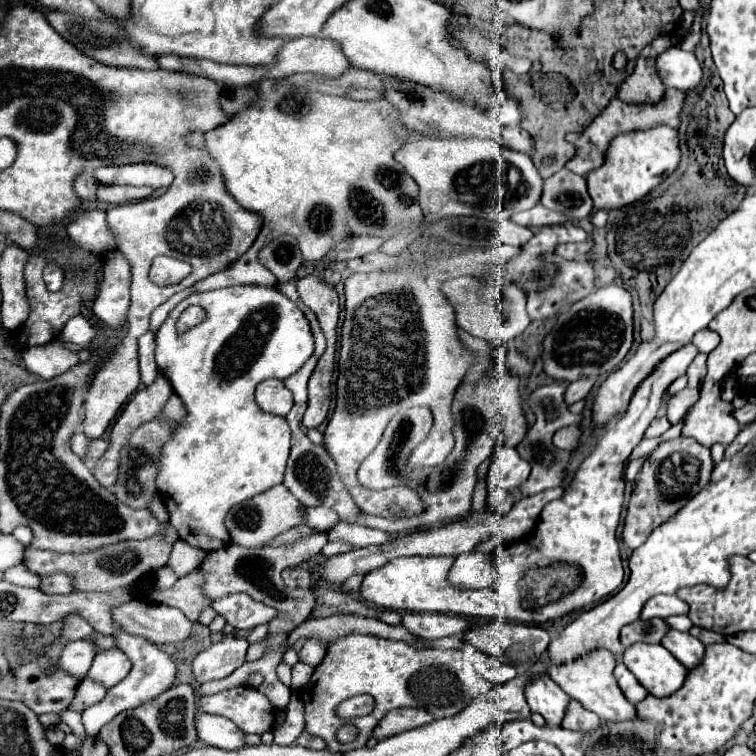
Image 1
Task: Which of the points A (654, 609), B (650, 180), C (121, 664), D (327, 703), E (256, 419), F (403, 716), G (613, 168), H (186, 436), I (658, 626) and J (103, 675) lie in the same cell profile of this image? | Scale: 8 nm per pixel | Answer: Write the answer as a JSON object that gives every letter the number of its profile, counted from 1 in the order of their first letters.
{"A":1,"B":2,"C":3,"D":4,"E":5,"F":6,"G":2,"H":5,"I":7,"J":3}

